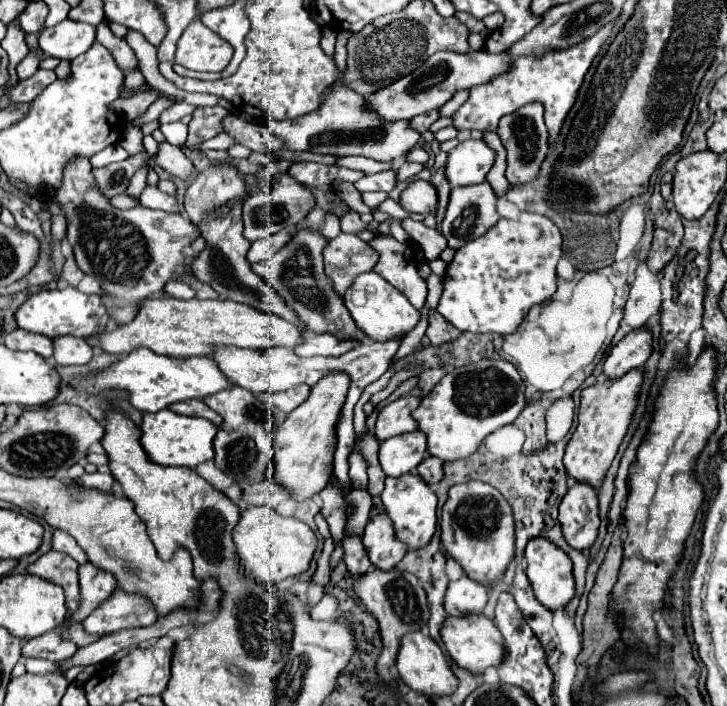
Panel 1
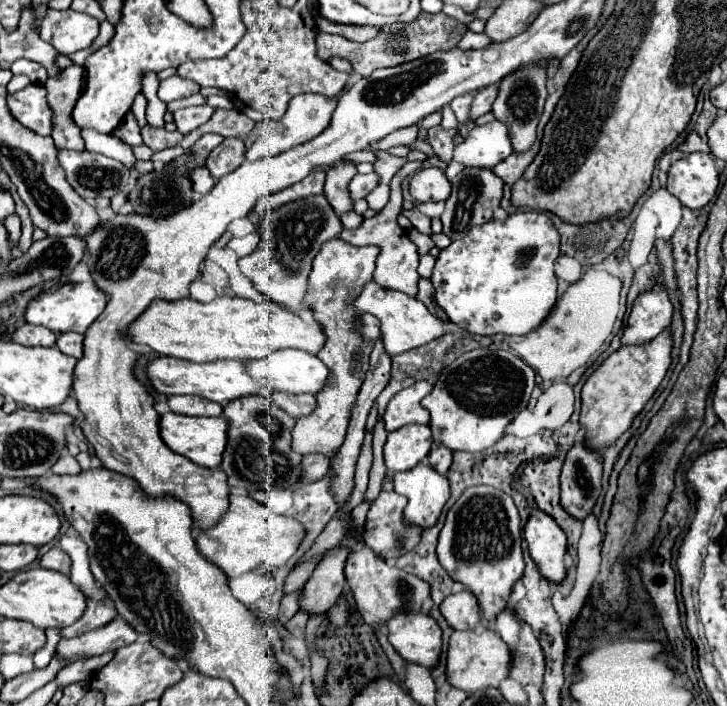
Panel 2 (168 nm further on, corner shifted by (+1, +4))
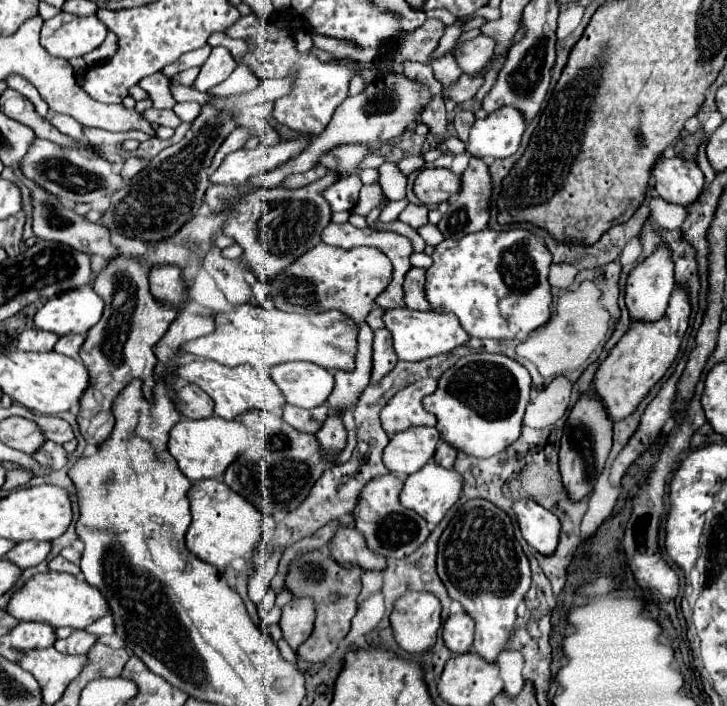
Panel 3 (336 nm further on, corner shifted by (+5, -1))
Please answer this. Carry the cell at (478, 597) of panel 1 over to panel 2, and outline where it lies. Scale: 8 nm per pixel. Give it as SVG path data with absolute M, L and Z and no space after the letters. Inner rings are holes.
M467 588L447 596L441 604L441 614L455 630L471 630L477 626L481 618L479 602L475 600L475 596L471 596L471 592L467 592Z

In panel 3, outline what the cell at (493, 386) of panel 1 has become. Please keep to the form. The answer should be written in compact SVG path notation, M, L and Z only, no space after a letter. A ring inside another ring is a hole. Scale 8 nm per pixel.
M475 353L461 357L453 367L449 367L441 375L437 391L425 397L423 405L427 411L435 413L435 427L445 443L473 457L491 457L519 439L529 391L531 375L523 365L505 355Z

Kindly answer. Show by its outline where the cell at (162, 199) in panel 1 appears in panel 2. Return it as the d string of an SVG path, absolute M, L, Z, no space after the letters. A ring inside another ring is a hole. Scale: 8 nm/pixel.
M83 130L81 136L83 136L85 146L87 146L89 152L97 152L97 154L103 154L103 156L119 160L121 164L125 164L129 168L133 180L137 180L141 176L137 172L137 168L135 168L137 158L133 154L133 148L127 146L123 140L119 140L115 134L99 134L95 130Z

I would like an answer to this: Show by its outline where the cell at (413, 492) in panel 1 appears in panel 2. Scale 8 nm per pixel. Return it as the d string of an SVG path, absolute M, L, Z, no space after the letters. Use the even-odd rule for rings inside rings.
M417 464L411 470L393 474L393 488L407 498L403 512L407 524L415 524L423 530L435 526L449 498L447 478L427 464Z

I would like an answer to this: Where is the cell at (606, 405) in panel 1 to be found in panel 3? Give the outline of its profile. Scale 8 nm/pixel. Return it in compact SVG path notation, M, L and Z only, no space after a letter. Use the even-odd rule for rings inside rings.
M675 285L671 293L671 301L667 313L659 321L631 321L627 333L619 339L619 343L611 349L607 359L599 365L597 375L593 379L593 387L597 395L603 399L607 413L613 421L631 415L641 399L649 393L649 389L667 373L673 365L681 339L689 327L691 303L685 285Z

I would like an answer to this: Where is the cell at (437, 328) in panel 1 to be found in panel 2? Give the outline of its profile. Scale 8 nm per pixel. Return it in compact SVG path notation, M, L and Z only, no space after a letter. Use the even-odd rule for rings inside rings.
M425 278L419 280L419 294L417 294L417 298L427 306L427 310L429 310L433 316L439 316L439 318L445 320L441 308L435 304L435 296L433 296L433 284L431 284L431 280L425 280Z

